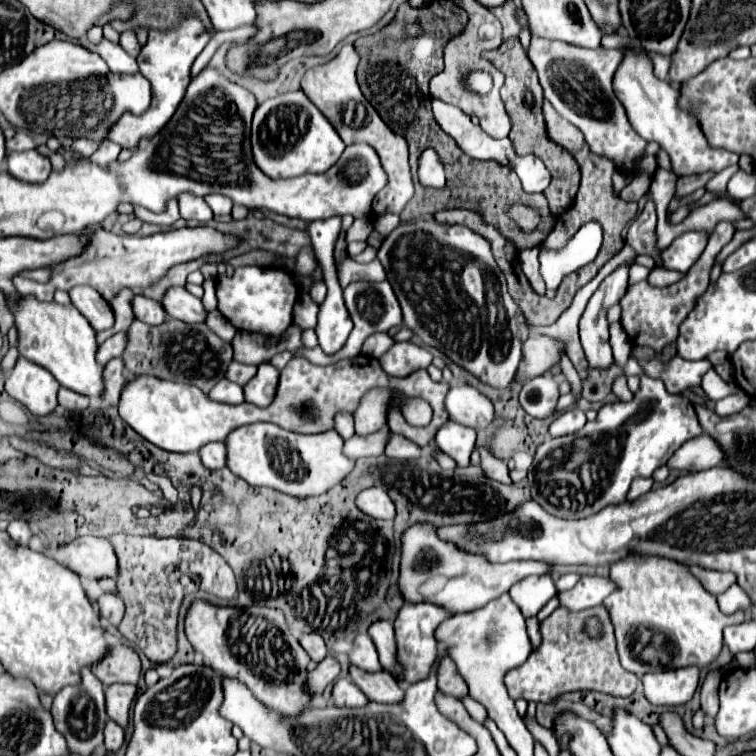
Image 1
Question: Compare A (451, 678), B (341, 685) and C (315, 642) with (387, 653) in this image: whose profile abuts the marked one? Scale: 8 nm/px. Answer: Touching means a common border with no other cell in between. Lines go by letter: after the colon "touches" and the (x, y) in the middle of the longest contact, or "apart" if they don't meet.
A: apart
B: apart
C: apart

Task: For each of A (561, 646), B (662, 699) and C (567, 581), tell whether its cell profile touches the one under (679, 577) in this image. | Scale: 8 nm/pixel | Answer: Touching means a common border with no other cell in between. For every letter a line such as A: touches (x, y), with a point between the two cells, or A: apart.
A: touches (615, 644)
B: touches (670, 669)
C: apart

